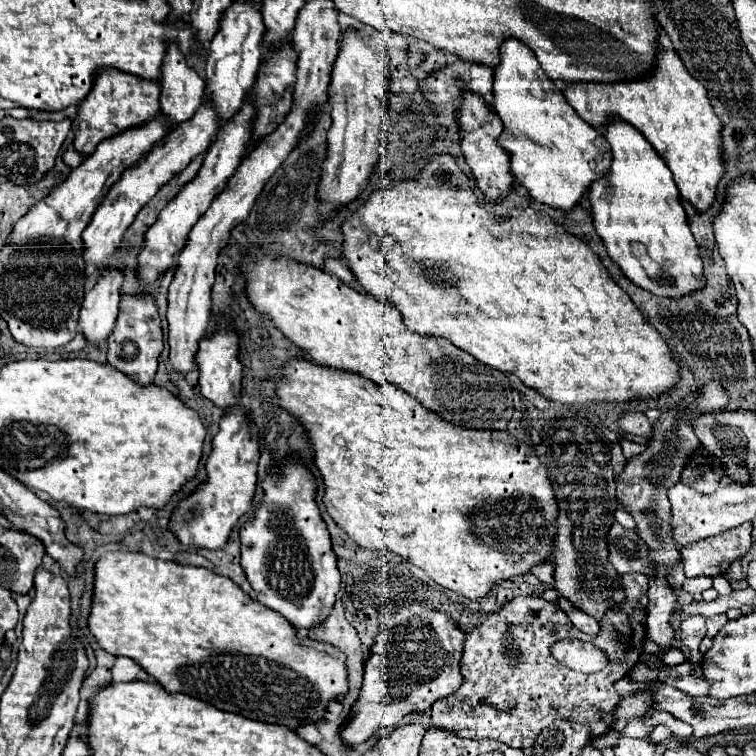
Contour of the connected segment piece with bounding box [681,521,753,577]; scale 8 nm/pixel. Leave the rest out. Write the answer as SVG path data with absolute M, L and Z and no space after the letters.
M747 521L745 525L727 529L715 537L707 537L703 541L681 547L681 561L687 577L715 577L723 575L731 561L743 557L751 549L751 531L753 525Z

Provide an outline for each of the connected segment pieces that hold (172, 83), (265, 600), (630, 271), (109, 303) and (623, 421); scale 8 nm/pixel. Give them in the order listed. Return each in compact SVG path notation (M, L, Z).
M167 43L167 53L163 57L161 67L161 113L167 115L173 121L173 125L187 121L203 103L203 95L205 95L205 81L189 65L189 57L179 51L177 43Z
M289 461L289 465L277 473L267 475L263 481L265 497L251 521L241 527L241 567L251 583L251 587L259 595L259 603L281 613L295 629L313 629L325 623L333 605L337 601L337 591L341 587L341 577L337 569L337 555L331 549L329 531L325 521L319 515L319 507L315 503L315 483L313 475L299 465L297 461Z
M609 121L605 137L613 151L609 171L589 187L593 225L611 259L639 287L661 297L683 297L705 283L699 247L689 231L679 189L657 151L625 121Z
M109 269L97 281L97 285L85 295L81 305L79 325L87 341L95 347L101 347L101 339L107 339L113 331L119 313L119 287L123 275L119 269Z
M627 411L627 413L623 413L617 419L617 425L619 425L619 429L623 433L633 433L633 435L639 435L643 439L651 437L651 425L647 423L645 413L641 413L641 411Z

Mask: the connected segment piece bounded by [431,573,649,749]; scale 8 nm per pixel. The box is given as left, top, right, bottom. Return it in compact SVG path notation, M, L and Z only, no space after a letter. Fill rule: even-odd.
M641 573L621 577L625 601L605 613L605 621L599 621L597 635L577 631L563 609L537 595L515 597L505 603L465 637L461 657L463 685L457 693L433 703L431 725L445 727L459 737L497 739L519 749L529 749L539 731L549 727L557 717L569 717L589 725L593 731L591 737L607 733L613 724L615 705L619 703L613 685L637 665L643 653L645 607L639 599L647 593L647 581ZM565 637L577 637L601 647L609 655L611 665L595 675L573 673L563 667L551 655L549 647Z

